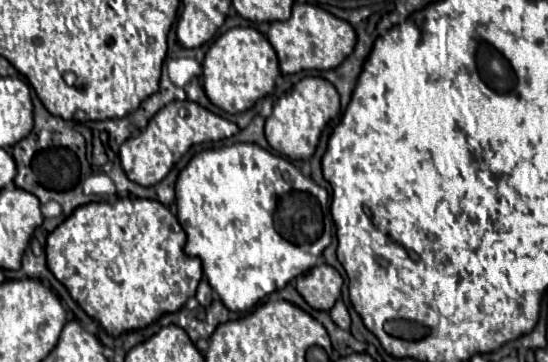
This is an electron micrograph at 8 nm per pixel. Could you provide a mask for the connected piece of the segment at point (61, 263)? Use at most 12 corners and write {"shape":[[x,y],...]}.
{"shape":[[155,199],[77,207],[47,267],[109,335],[185,305],[201,259]]}

